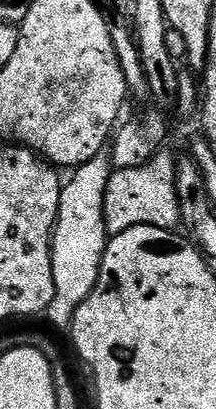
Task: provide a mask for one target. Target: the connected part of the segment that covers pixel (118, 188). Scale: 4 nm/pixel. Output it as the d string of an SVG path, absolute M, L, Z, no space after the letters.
M157 152L149 162L130 170L114 169L105 189L105 228L110 235L127 232L136 226L154 226L173 230L181 222L180 204L177 200L177 162L169 154Z

